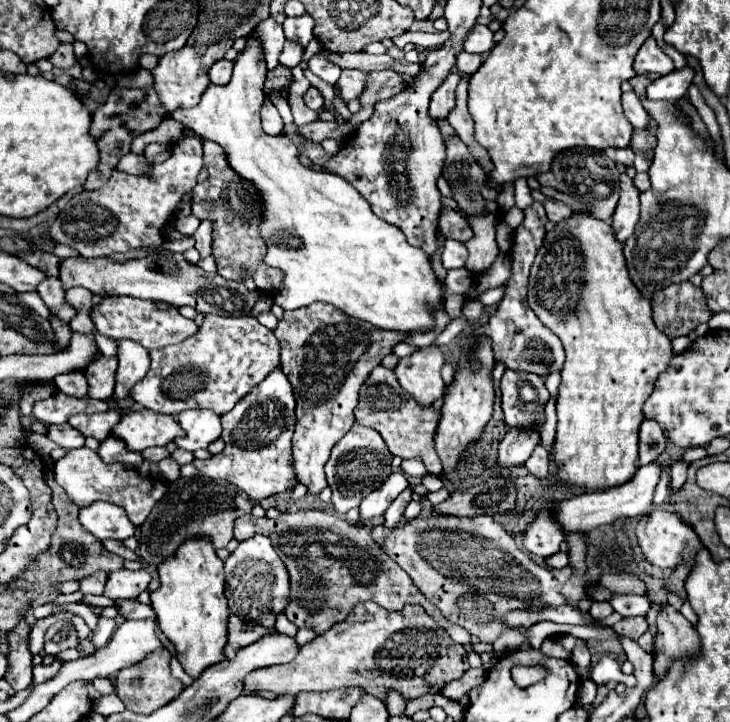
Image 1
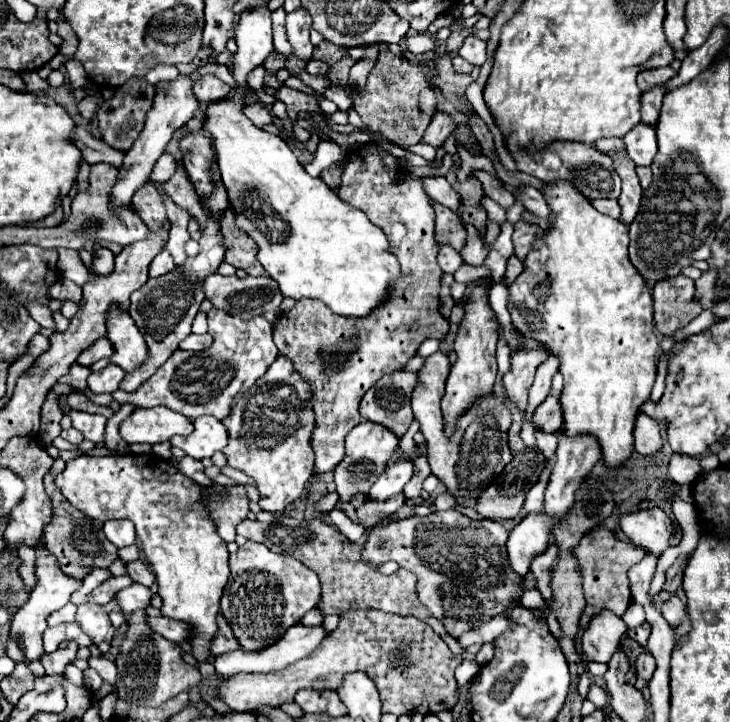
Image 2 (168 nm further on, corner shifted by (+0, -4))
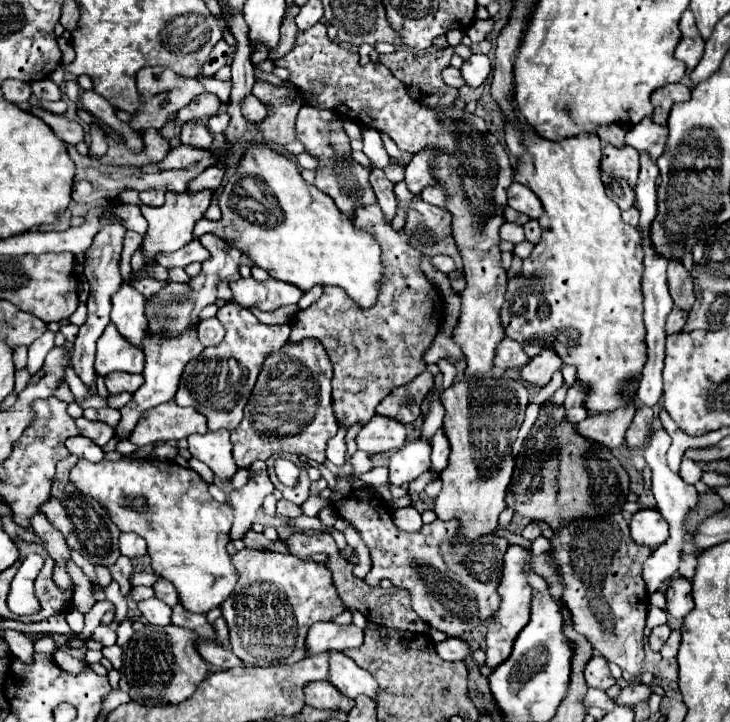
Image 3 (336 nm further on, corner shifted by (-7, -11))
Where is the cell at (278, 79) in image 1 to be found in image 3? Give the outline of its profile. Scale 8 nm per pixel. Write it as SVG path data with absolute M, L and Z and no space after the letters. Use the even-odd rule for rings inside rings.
M296 4L292 6L292 14L282 22L282 28L280 28L280 46L274 50L274 52L270 52L270 60L272 62L276 62L276 60L280 60L282 56L286 56L290 50L292 50L292 46L294 46L294 42L296 42L296 34L298 34L298 28L296 28L296 24L294 24L294 16L298 14L298 8L296 8Z

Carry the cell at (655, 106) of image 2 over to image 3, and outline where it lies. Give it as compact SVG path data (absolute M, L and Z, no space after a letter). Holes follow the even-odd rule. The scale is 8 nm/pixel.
M646 116L646 120L638 122L626 134L628 146L650 152L650 156L654 156L654 160L658 160L658 156L664 152L666 140L668 140L668 128L662 124L656 124L652 120L652 116Z

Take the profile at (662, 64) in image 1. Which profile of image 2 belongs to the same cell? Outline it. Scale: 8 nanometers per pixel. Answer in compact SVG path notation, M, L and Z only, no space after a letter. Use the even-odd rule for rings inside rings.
M661 67L661 69L651 69L651 71L643 71L639 73L637 77L637 83L639 83L639 89L641 91L647 91L647 89L653 89L653 87L661 87L667 91L667 81L671 77L675 77L677 71L673 67Z

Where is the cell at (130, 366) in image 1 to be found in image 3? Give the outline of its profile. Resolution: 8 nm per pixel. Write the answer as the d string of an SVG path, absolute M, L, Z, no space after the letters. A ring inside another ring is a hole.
M122 284L122 288L114 294L112 312L110 312L110 320L116 324L118 332L132 346L136 346L140 350L144 350L142 340L144 340L146 328L148 328L148 320L144 316L144 308L142 308L144 302L146 302L146 298L136 288Z

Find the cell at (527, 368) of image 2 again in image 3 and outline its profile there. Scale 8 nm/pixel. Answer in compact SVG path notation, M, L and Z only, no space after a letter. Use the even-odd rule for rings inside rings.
M544 348L538 356L534 356L526 366L520 368L518 380L530 386L544 386L550 382L552 374L560 370L562 362L558 360L556 352L550 352L550 348Z

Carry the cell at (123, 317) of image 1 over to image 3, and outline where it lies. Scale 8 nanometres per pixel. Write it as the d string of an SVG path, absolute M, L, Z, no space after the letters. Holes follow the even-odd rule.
M216 317L202 320L197 326L197 332L200 342L205 347L219 345L226 333Z

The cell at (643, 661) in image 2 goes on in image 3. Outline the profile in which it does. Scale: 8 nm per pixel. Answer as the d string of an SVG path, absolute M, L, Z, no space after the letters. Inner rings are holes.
M630 684L626 686L618 698L614 698L616 704L638 704L642 700L647 700L652 693L664 696L662 686L658 684Z

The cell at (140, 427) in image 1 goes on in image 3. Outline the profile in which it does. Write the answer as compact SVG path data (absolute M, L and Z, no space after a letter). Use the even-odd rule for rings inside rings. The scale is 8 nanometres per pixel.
M166 402L148 410L130 434L130 442L136 446L162 444L170 440L182 440L192 434L206 434L206 418L194 408L182 408L174 402Z

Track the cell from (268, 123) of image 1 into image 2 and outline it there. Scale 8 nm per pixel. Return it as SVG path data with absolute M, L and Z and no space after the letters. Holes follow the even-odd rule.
M253 103L253 105L247 105L245 107L245 113L247 113L247 117L257 125L257 127L263 127L263 125L269 125L271 121L273 121L273 117L271 117L271 111L265 107L265 105L261 105L261 103Z

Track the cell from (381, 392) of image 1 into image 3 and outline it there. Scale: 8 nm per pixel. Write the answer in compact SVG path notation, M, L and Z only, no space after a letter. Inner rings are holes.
M426 370L418 374L410 384L394 388L376 408L376 414L392 418L402 424L410 424L420 416L420 404L432 390L434 376Z

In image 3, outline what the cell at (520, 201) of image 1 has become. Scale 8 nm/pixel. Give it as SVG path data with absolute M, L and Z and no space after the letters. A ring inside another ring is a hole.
M504 222L504 224L502 224L502 228L500 228L500 238L502 238L502 240L510 240L512 244L520 244L520 242L526 240L522 226L518 226L518 224L514 224L514 222Z

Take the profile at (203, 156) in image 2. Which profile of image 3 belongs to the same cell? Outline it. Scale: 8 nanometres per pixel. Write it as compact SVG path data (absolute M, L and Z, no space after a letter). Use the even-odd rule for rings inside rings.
M200 122L184 124L182 132L180 132L180 140L182 140L182 144L198 148L198 150L210 150L210 146L212 146L212 136L210 136L208 128Z

